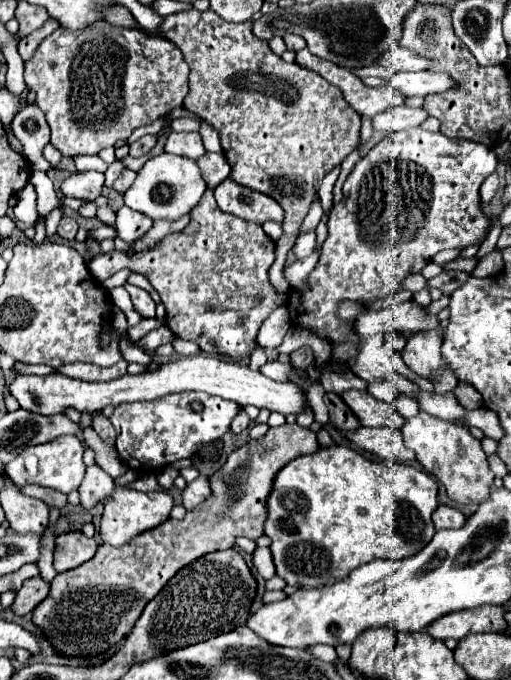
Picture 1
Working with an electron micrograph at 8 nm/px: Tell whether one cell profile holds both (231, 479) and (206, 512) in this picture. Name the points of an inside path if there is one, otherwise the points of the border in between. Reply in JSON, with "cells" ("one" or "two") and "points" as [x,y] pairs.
{"cells":"one","points":[[231,480]]}

